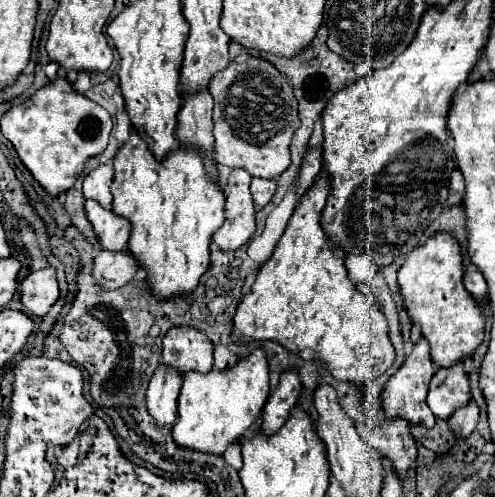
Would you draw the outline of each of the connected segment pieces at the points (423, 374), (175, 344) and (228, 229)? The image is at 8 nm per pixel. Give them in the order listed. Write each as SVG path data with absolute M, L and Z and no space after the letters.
M419 339L413 345L413 353L405 359L403 367L387 381L387 387L383 391L383 411L389 419L405 419L411 425L423 425L431 429L435 425L435 415L427 407L427 391L429 381L433 377L433 361L429 357L429 343L425 339Z
M173 327L163 337L163 365L181 375L187 371L207 373L213 365L213 345L197 329Z
M233 169L229 175L229 197L225 203L225 223L213 235L213 243L221 251L235 251L245 245L255 233L255 205L249 193L251 175L243 169Z

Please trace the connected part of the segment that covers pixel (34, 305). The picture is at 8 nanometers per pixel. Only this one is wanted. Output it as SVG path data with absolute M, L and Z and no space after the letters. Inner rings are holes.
M45 267L23 277L19 283L19 295L29 313L43 317L59 297L55 269Z

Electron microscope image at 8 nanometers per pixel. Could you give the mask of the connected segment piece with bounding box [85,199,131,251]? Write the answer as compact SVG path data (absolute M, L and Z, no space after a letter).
M85 201L85 215L93 225L95 237L107 251L125 251L129 239L129 223L119 219L111 209L99 207L95 201Z

